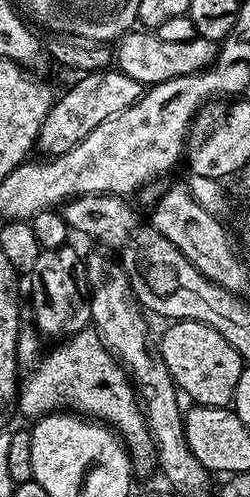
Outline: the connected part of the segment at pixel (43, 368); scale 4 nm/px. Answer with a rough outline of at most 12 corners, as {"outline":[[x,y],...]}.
{"outline":[[21,328],[18,413],[71,411],[118,434],[137,470],[154,446],[124,366],[95,328],[40,357]]}

